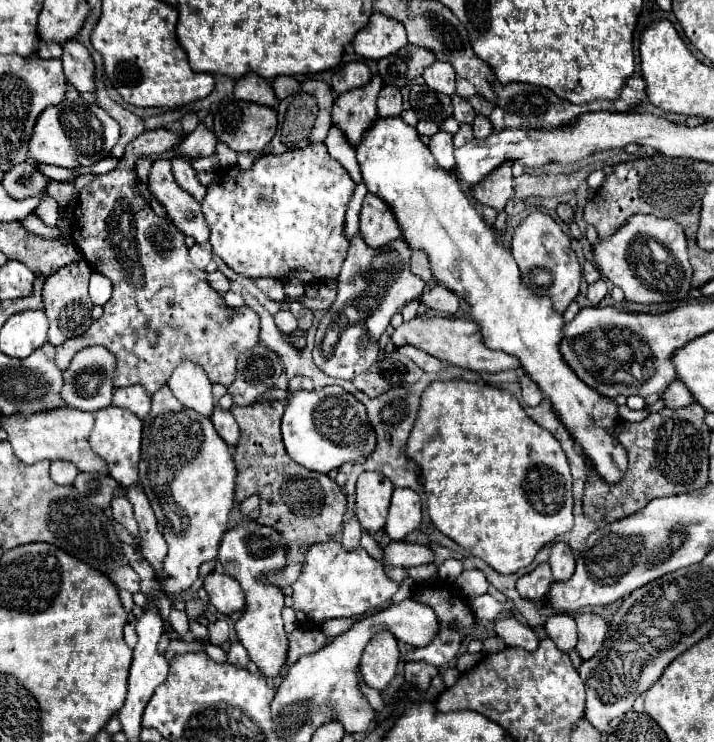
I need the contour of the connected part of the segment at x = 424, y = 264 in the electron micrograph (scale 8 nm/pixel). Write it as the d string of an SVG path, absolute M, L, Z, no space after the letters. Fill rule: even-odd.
M413 251L411 255L411 269L413 269L413 275L421 277L425 283L429 283L433 277L431 277L431 269L429 269L429 261L427 261L427 255L421 253L421 251Z

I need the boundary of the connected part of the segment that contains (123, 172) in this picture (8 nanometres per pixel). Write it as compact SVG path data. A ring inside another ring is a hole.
M167 129L145 131L141 133L141 137L135 137L127 145L123 159L113 171L105 175L97 175L81 191L79 201L73 209L71 239L81 251L81 255L87 259L91 269L111 279L113 295L105 303L105 313L99 321L93 321L91 327L81 337L69 339L57 347L55 361L59 369L65 371L71 365L73 355L81 351L83 347L103 345L117 359L117 369L113 377L115 387L143 385L145 391L153 395L167 385L173 369L181 361L193 361L201 365L207 377L211 379L211 383L221 383L229 387L237 375L237 357L259 343L259 315L247 307L233 309L223 301L223 297L207 283L207 273L203 269L197 269L189 261L185 235L167 217L159 217L151 209L143 193L137 189L137 183L139 183L137 169L135 169L137 159L149 157L149 155L161 155L177 147L179 143L181 139L173 131L167 131Z

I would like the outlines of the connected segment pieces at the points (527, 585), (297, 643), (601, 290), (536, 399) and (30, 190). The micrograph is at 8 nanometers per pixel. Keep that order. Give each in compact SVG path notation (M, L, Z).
M547 563L535 567L531 573L523 575L519 581L517 581L517 591L523 599L529 599L529 601L541 601L543 595L547 593L549 585L551 585L551 569Z
M299 627L289 635L289 657L287 657L287 665L293 665L301 655L309 655L315 653L317 649L321 649L327 643L325 633L319 627Z
M601 279L601 281L593 283L593 285L589 285L587 299L589 299L593 305L599 305L599 303L601 303L601 299L603 299L607 293L609 293L609 285Z
M523 375L519 381L521 381L523 401L525 401L525 405L529 405L529 407L537 407L537 405L541 403L541 399L543 399L543 395L541 395L537 383L533 383L527 375Z
M31 161L15 165L9 173L5 173L3 185L15 199L27 199L27 197L43 197L47 177L39 173Z

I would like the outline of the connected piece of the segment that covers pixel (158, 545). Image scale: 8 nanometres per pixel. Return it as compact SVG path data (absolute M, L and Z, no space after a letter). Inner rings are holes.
M139 485L127 487L127 497L133 503L135 517L139 523L139 549L145 561L151 563L151 567L165 579L161 573L163 557L167 555L167 543L163 535L157 531L157 519L153 515L153 509L149 505L149 499L145 499L145 493Z

